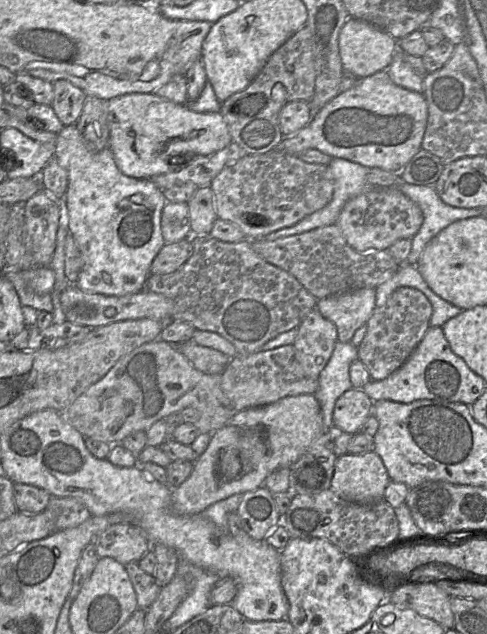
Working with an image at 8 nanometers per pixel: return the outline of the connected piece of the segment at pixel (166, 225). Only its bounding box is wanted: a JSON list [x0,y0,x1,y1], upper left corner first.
[161,202,191,243]

